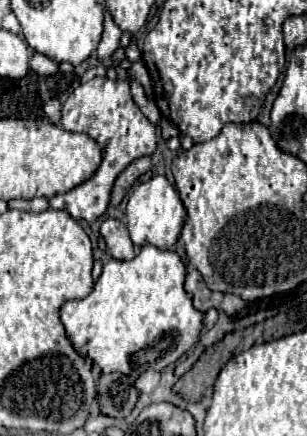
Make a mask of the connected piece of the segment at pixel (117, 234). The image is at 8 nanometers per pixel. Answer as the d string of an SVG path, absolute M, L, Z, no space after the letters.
M104 220L100 226L100 234L106 240L106 248L108 254L116 260L132 260L134 258L134 248L132 248L132 240L128 236L126 226L120 220Z

